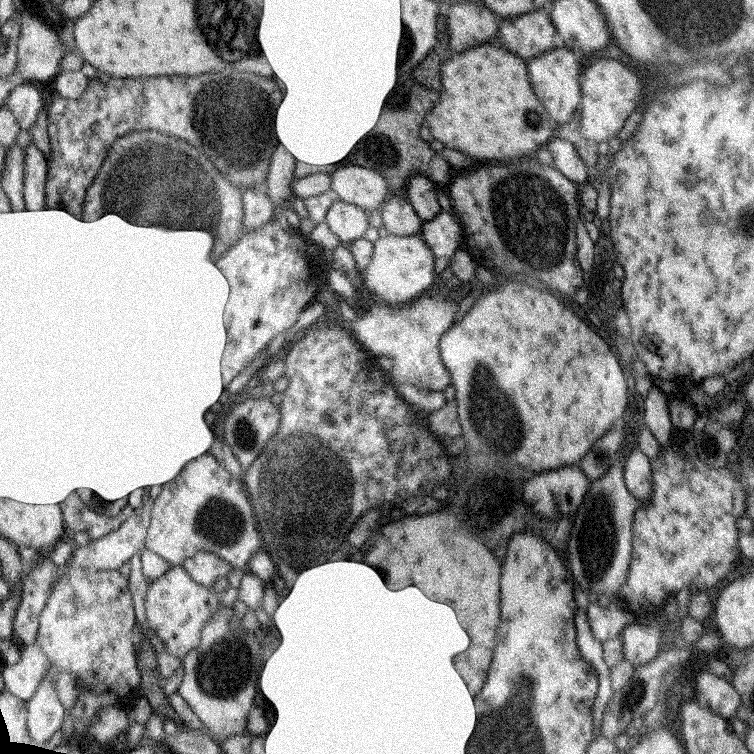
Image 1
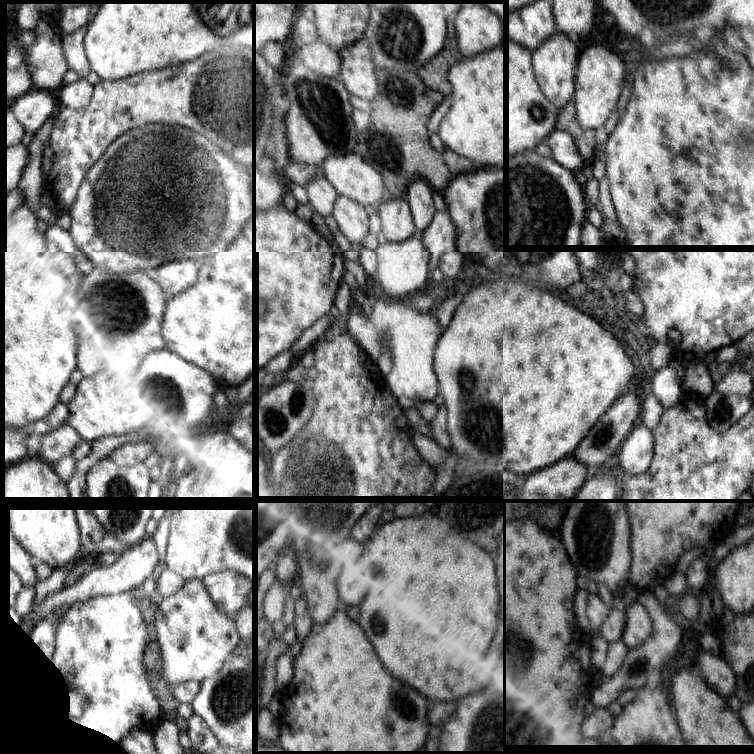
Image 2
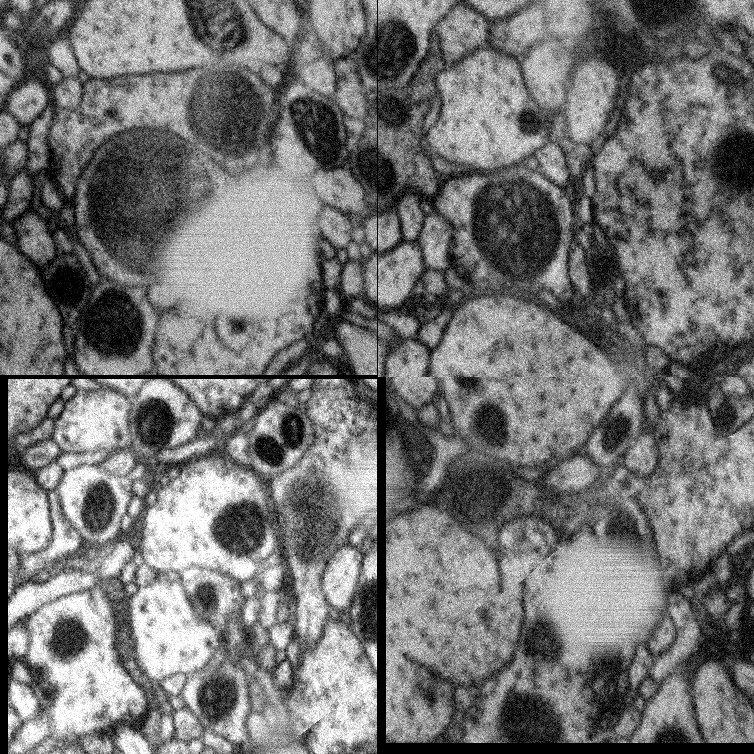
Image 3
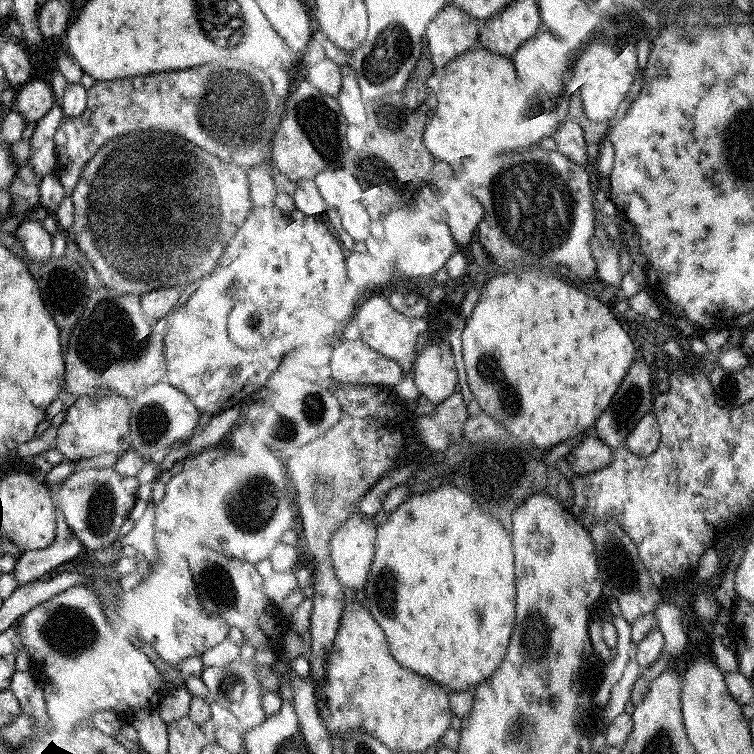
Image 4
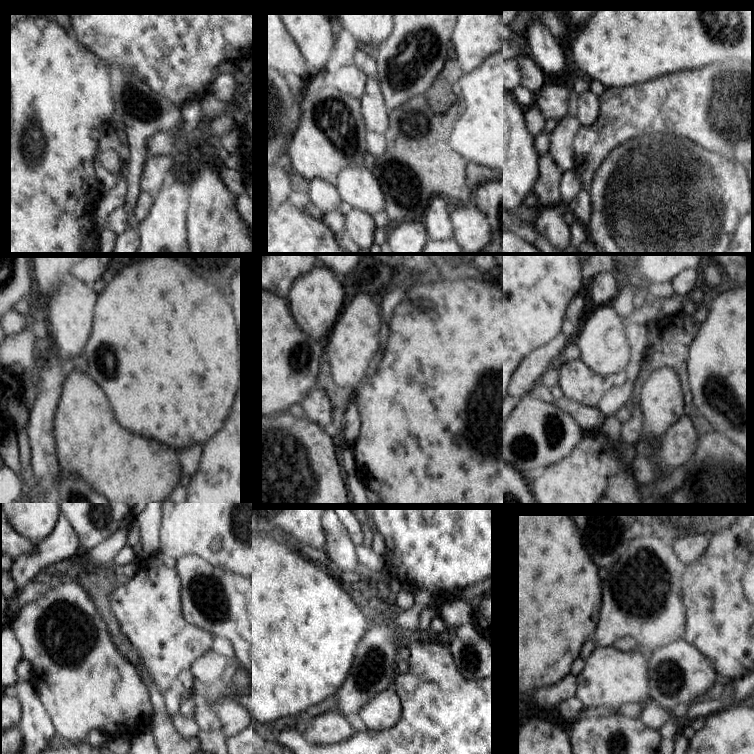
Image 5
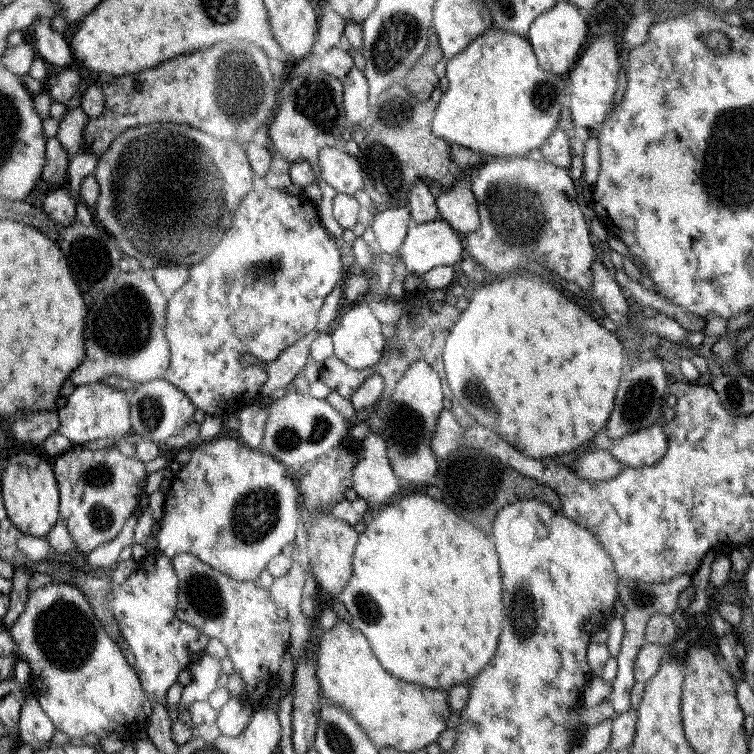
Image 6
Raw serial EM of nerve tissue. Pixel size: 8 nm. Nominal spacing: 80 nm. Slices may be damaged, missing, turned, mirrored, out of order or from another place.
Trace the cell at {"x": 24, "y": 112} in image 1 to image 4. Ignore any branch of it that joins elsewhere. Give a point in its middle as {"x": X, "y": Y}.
{"x": 35, "y": 100}

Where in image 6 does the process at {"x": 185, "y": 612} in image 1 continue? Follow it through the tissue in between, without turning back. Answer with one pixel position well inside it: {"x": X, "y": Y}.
{"x": 145, "y": 607}

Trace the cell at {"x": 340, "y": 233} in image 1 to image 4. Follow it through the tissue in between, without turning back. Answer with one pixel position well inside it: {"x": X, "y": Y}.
{"x": 355, "y": 219}

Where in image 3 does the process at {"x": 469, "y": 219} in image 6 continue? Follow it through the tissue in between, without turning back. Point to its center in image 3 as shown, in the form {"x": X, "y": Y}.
{"x": 436, "y": 239}

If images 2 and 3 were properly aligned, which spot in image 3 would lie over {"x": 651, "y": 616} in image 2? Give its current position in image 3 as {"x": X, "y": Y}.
{"x": 673, "y": 618}

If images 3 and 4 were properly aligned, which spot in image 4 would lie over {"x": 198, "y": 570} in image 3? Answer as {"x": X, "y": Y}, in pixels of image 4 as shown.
{"x": 208, "y": 553}

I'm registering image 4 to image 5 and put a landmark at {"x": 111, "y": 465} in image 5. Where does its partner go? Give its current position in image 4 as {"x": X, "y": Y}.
{"x": 389, "y": 704}

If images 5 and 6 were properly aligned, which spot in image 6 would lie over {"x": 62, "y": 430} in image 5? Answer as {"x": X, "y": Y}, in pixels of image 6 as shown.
{"x": 326, "y": 675}

